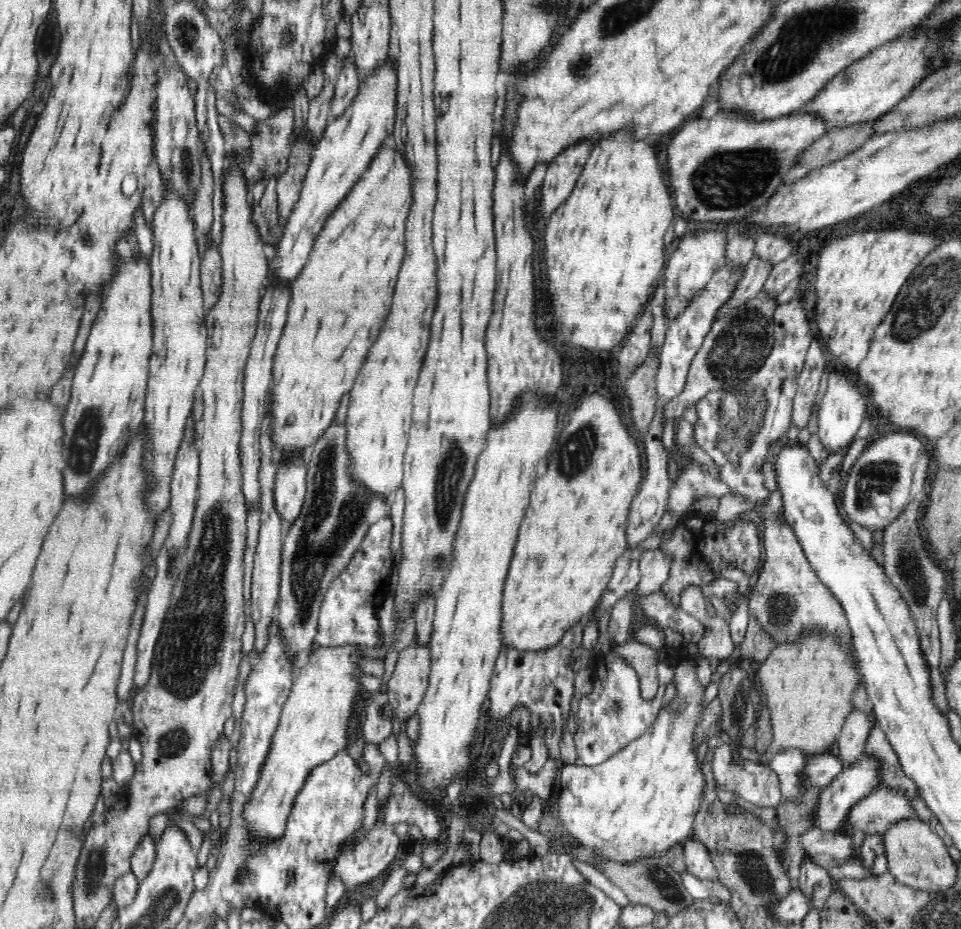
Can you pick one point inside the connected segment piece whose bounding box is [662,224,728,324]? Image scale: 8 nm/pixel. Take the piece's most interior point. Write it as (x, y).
(689, 268)

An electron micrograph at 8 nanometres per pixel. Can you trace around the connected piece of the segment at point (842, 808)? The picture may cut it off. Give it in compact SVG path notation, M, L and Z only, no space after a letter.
M864 754L840 772L828 787L821 790L821 794L818 796L818 804L816 804L816 812L814 812L814 827L824 831L842 830L850 808L881 786L878 768L880 768L878 759Z

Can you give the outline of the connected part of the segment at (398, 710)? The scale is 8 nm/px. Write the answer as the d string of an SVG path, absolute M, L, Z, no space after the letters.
M409 644L399 652L394 671L388 680L386 695L394 709L394 716L398 717L400 724L417 714L418 705L421 703L429 683L430 671L431 660L428 645Z

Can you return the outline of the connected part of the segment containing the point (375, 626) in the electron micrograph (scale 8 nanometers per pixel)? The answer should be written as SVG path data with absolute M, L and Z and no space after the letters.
M390 514L374 522L360 548L354 554L350 563L330 583L324 595L317 622L316 644L320 647L339 647L345 644L361 645L377 649L381 639L381 625L376 614L391 593L389 589L391 572L394 569L392 556L392 534L394 526Z

